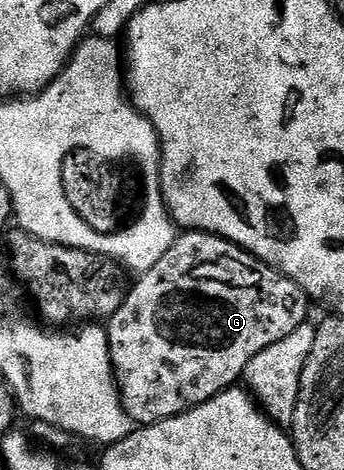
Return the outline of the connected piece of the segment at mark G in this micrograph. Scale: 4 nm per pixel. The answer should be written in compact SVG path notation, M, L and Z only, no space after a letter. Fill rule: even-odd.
M204 230L180 233L169 248L169 252L165 252L165 256L161 256L161 260L157 260L153 268L138 275L137 281L139 283L136 286L132 285L128 289L121 308L117 308L115 315L106 323L105 329L111 345L111 366L115 369L115 385L119 388L119 399L122 400L125 412L131 417L132 423L139 426L151 426L166 418L184 414L186 410L205 404L223 390L232 389L242 379L243 373L247 371L249 360L253 360L257 352L269 348L269 344L277 344L277 340L285 340L285 336L289 336L293 328L297 328L309 318L307 315L308 296L296 282L289 280L289 276L277 272L259 258L254 258L249 251L243 250L237 244L216 234L207 234Z

